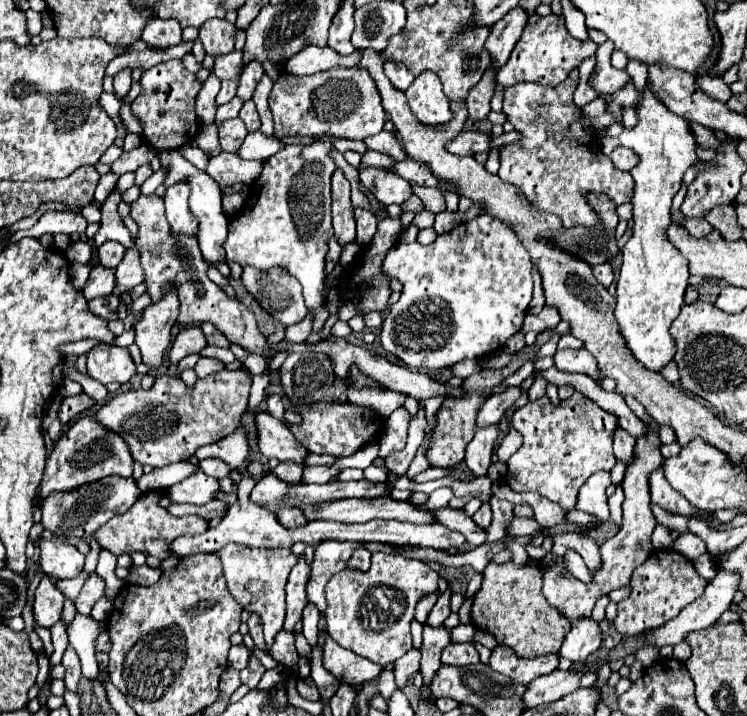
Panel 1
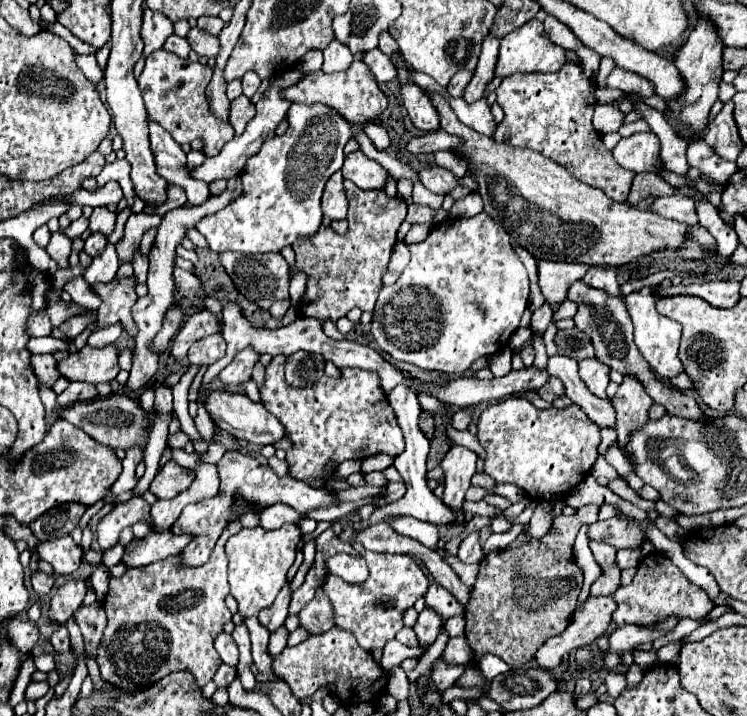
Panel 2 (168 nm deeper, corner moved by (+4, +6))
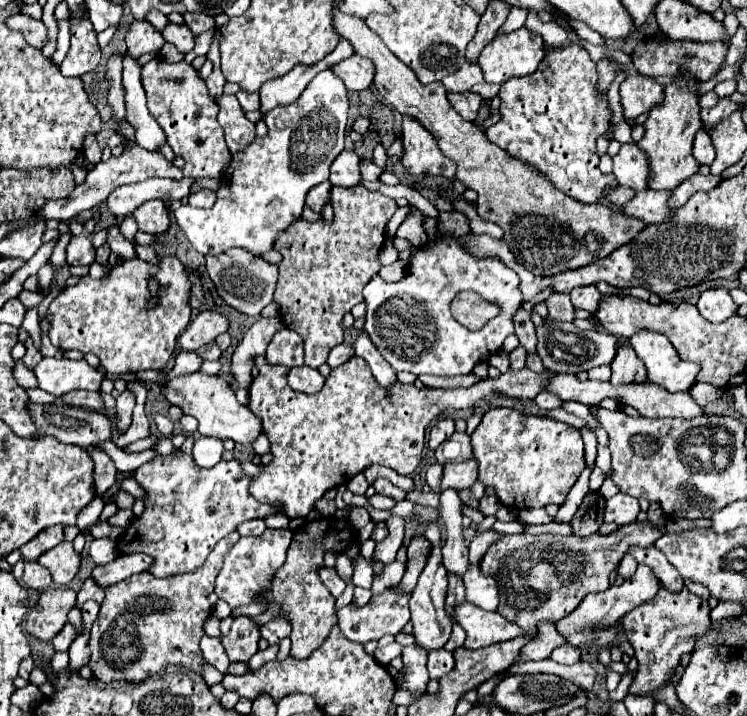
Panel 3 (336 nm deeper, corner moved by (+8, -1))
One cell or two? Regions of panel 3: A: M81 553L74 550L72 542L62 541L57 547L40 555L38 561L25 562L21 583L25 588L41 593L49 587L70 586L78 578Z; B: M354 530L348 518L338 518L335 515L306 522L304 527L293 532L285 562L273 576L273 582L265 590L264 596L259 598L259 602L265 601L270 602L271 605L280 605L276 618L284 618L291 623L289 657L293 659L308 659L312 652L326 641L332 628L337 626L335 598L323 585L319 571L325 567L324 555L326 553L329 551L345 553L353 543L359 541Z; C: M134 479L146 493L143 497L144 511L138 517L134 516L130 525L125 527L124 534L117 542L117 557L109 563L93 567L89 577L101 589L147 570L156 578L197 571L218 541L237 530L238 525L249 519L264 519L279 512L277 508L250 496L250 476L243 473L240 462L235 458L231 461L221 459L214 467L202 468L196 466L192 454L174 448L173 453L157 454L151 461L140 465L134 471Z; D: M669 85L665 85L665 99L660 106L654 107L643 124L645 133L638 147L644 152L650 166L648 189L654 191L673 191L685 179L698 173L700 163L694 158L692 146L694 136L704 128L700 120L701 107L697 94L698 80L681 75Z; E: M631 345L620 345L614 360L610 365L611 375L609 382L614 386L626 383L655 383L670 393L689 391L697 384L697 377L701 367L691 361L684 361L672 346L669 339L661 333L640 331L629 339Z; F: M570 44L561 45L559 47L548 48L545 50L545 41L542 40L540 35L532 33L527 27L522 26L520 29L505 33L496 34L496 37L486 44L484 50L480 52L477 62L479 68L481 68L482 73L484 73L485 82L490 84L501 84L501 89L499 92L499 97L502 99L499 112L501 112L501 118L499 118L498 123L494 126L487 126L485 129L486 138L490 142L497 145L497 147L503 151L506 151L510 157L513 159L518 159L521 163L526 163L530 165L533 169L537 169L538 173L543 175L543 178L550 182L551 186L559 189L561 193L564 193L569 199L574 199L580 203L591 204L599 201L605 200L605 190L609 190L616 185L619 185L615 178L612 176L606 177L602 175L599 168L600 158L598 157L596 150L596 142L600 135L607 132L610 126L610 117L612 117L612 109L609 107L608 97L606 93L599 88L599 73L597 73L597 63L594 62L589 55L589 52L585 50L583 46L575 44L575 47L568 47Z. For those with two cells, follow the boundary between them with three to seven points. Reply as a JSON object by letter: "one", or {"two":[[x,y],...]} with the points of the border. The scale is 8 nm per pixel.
{"A":{"two":[[37,561],[50,573],[54,584]]},"B":"one","C":{"two":[[119,554],[130,554],[133,552],[147,554],[150,557],[148,569]]},"D":"one","E":{"two":[[631,345],[634,353],[643,362],[647,381]]},"F":{"two":[[547,51],[535,70],[523,76],[510,77],[501,84]]}}

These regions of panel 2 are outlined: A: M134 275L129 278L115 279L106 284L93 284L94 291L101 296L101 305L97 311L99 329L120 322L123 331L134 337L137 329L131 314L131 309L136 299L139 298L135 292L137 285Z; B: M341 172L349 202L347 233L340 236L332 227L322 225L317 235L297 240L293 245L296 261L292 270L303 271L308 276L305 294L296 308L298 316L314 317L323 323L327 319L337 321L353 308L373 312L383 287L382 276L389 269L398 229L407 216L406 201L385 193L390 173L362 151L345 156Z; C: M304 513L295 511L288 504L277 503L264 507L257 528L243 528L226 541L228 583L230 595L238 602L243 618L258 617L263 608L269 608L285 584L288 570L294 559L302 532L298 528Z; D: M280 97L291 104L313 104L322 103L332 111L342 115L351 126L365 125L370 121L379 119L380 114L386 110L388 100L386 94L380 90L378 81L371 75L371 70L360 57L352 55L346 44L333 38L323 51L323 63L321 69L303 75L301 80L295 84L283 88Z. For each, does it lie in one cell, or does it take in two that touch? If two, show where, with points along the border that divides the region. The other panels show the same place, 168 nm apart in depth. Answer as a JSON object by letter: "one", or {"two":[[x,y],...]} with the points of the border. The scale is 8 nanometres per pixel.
{"A":"one","B":{"two":[[345,179],[350,179],[363,189],[384,190]]},"C":{"two":[[297,525],[288,522],[273,529],[265,529],[261,525],[259,526]]},"D":{"two":[[357,57],[340,71],[327,72],[320,69]]}}

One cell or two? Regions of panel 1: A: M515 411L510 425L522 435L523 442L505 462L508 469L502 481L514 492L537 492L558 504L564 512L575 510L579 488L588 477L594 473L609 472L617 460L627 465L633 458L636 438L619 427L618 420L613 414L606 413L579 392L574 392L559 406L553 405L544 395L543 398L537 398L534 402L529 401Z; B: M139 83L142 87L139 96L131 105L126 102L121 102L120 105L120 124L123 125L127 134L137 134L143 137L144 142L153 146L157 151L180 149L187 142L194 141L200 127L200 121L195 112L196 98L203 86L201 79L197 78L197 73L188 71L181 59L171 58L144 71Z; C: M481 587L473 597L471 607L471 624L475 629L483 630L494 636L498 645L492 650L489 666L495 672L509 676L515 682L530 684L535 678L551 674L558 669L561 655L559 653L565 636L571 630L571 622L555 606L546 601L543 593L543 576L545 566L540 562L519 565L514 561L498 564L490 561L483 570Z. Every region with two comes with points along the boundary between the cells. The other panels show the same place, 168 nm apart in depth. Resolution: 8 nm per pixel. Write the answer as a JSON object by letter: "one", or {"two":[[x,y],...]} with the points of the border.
{"A":{"two":[[619,427],[613,432],[612,439],[612,453],[617,459]]},"B":{"two":[[131,105],[132,113],[142,123],[143,136]]},"C":{"two":[[498,645],[506,646],[518,657],[528,658],[543,653],[558,652]]}}

